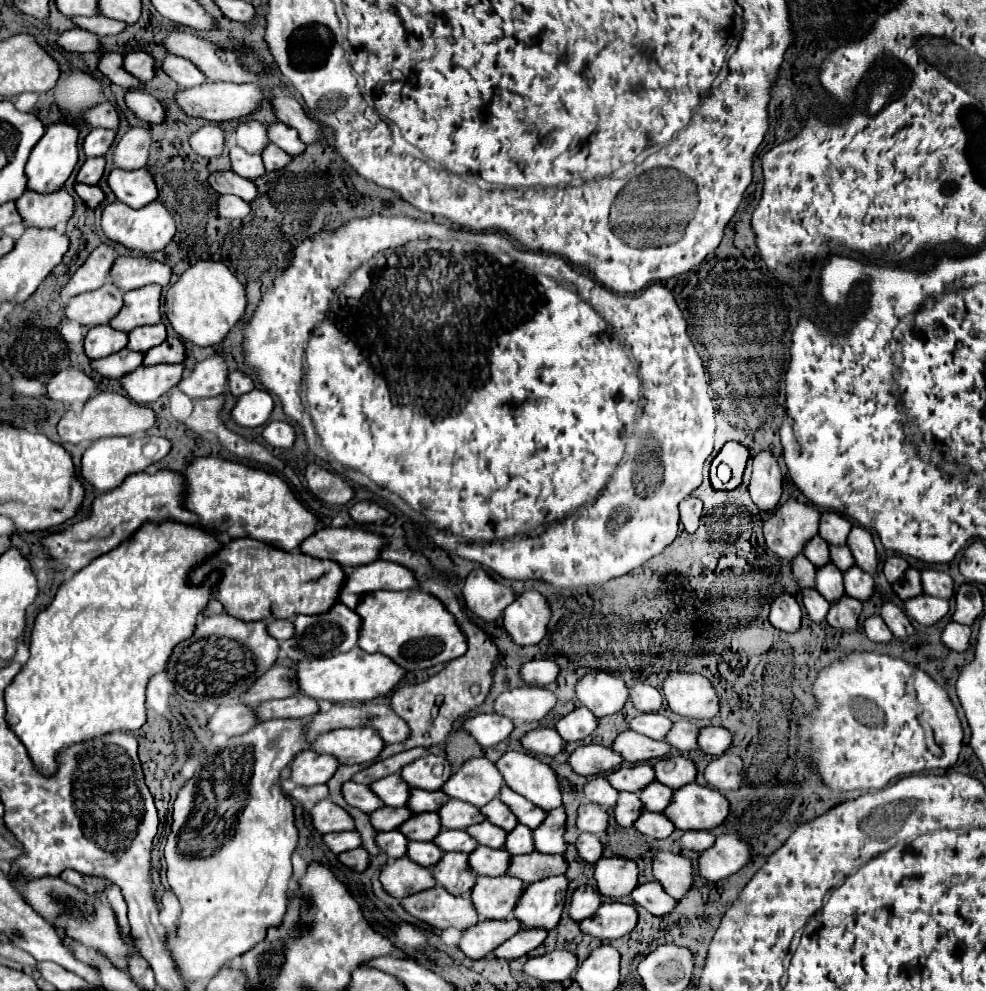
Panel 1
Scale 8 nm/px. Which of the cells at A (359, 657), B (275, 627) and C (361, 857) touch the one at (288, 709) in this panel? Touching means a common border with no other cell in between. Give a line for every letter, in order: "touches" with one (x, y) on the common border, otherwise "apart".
A: touches (311, 697)
B: apart
C: apart

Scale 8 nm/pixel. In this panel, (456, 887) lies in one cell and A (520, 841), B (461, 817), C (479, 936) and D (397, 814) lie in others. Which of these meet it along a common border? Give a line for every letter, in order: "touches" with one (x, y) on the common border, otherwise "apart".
A: apart
B: apart
C: apart
D: apart

